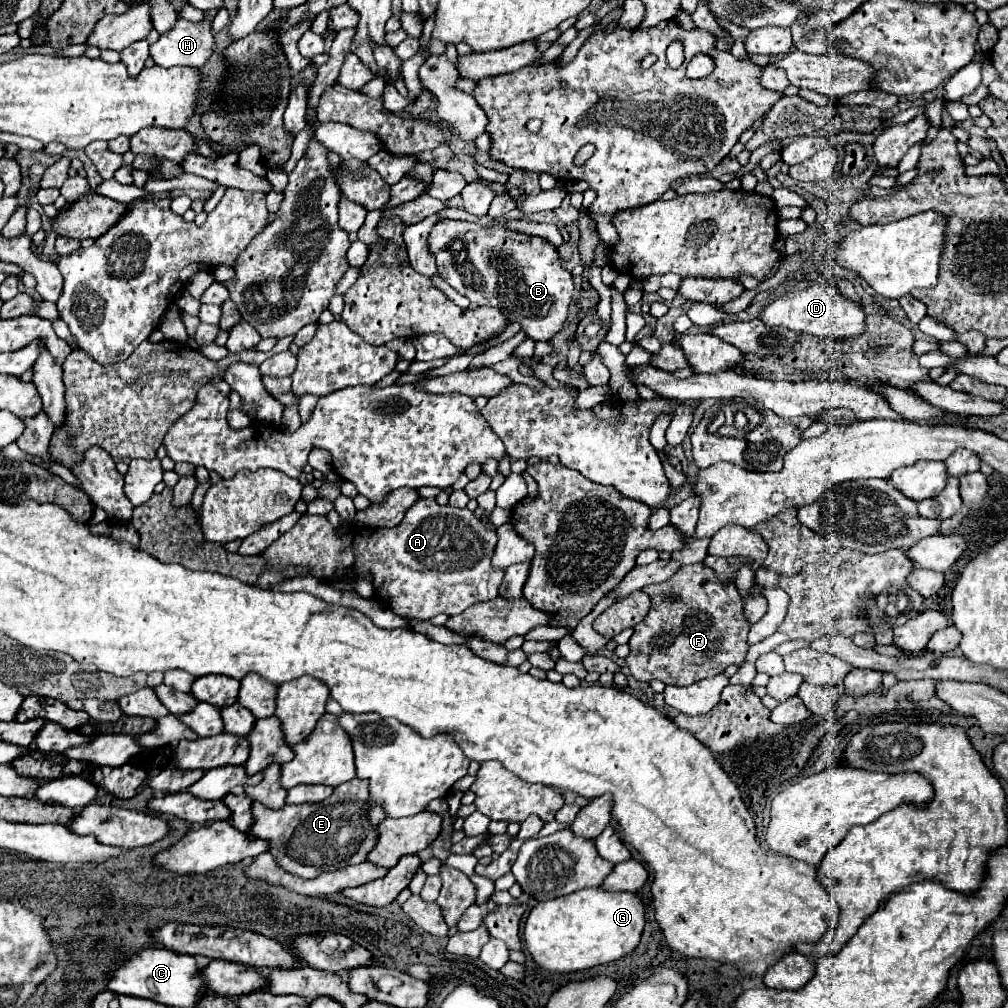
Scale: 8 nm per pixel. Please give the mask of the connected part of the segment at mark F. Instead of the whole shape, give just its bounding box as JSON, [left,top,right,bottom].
[626,564,748,686]

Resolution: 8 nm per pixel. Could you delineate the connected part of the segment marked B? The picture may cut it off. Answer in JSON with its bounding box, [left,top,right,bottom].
[428,220,574,342]

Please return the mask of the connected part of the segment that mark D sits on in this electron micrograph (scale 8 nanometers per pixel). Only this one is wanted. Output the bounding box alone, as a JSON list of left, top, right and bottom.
[760,284,864,338]

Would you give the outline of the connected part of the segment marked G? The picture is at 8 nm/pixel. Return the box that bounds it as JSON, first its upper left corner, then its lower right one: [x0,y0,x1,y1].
[524,888,644,972]

